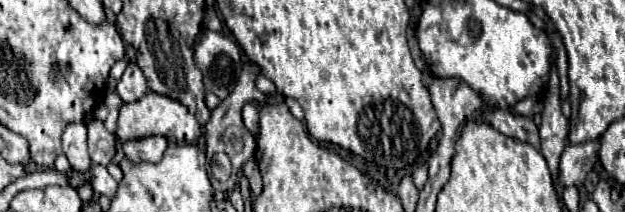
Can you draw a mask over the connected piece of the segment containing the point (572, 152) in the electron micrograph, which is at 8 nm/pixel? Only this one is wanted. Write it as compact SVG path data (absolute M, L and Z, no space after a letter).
M600 139L586 141L580 145L566 145L560 157L560 183L564 187L570 187L570 185L580 187L584 183L588 171L592 171L598 159L598 145L600 145Z

